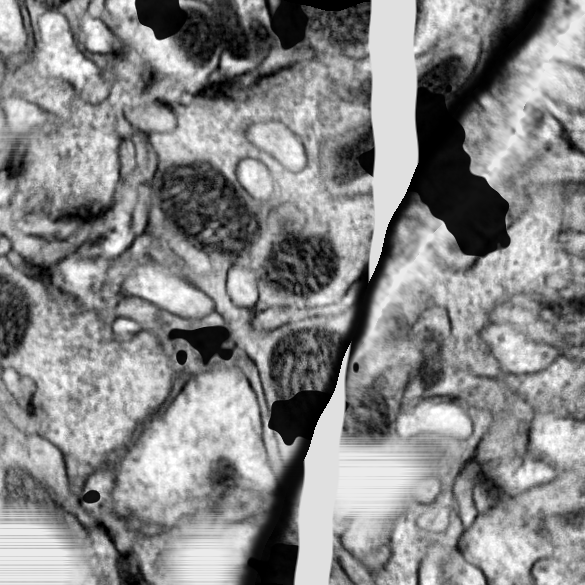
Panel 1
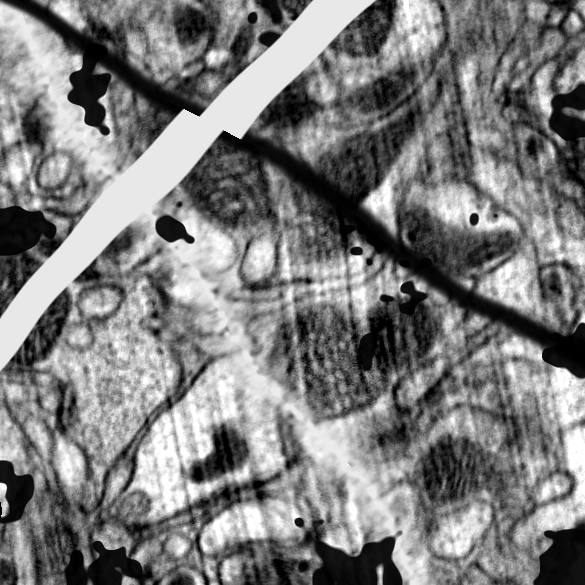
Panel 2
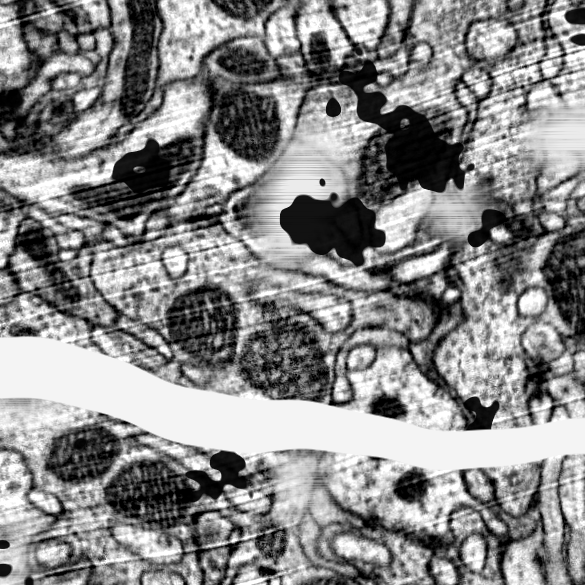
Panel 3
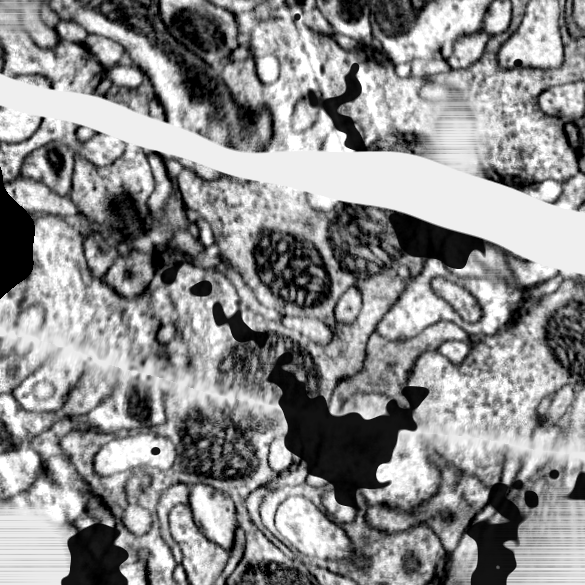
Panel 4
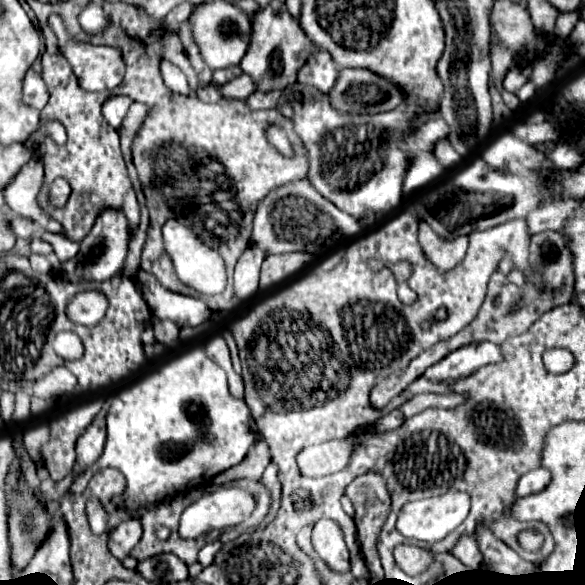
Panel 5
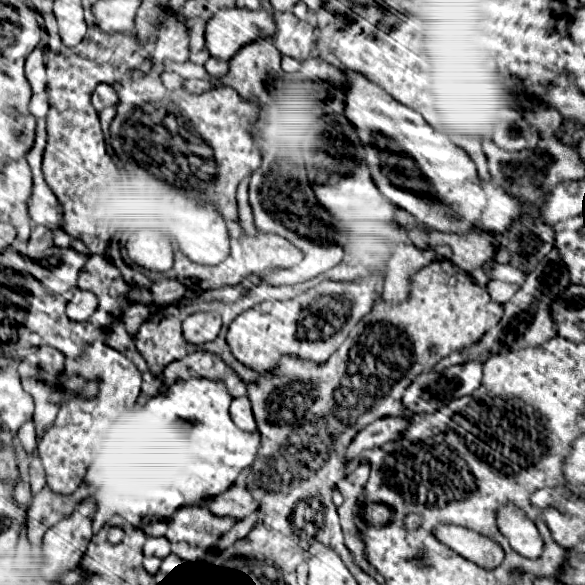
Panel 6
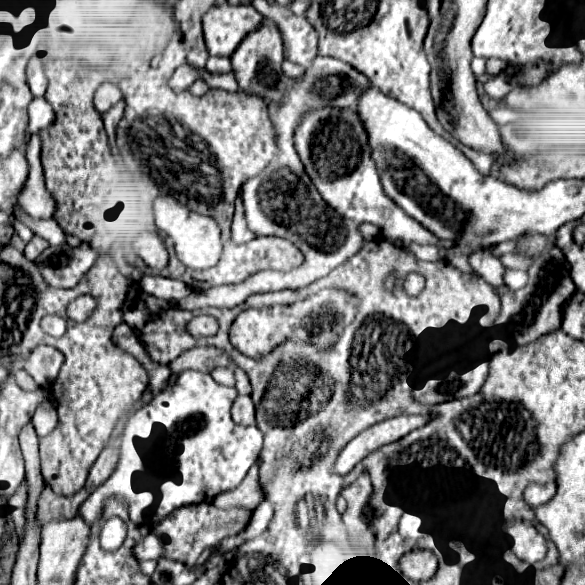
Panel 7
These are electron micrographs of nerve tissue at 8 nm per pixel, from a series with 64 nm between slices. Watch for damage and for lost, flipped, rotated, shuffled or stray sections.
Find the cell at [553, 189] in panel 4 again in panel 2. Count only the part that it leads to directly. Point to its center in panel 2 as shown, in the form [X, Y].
[27, 204]

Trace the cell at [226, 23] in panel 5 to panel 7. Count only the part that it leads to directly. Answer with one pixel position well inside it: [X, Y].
[224, 26]

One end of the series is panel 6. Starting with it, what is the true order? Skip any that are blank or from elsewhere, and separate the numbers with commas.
6, 7, 3, 5, 2, 1, 4

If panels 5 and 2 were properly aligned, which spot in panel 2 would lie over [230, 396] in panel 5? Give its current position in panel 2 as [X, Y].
[264, 418]

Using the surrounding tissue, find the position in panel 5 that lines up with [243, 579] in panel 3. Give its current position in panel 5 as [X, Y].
[332, 541]

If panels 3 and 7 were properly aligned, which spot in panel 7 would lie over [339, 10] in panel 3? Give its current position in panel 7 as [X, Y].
[246, 19]

